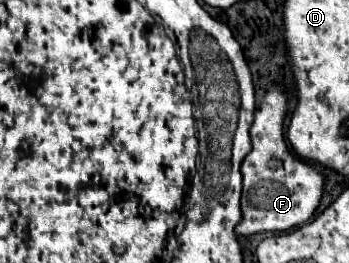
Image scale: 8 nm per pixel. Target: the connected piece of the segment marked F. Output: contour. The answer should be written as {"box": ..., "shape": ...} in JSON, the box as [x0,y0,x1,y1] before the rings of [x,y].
{"box":[235,88,323,236],"shape":[[[269,88],[263,102],[255,112],[255,122],[251,126],[253,148],[241,164],[243,174],[243,196],[241,212],[243,220],[237,224],[235,232],[249,236],[257,232],[285,232],[303,222],[307,222],[319,200],[323,196],[323,174],[295,158],[283,138],[283,116],[287,112],[285,94],[281,88]]]}

